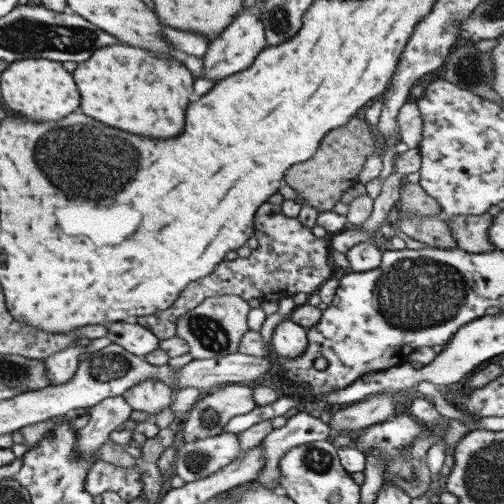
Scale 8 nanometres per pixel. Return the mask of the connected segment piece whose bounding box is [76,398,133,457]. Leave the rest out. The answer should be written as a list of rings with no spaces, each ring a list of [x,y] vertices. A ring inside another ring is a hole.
[[[124,398],[104,399],[89,409],[89,422],[78,430],[78,455],[92,457],[108,441],[110,434],[130,418],[133,408]]]

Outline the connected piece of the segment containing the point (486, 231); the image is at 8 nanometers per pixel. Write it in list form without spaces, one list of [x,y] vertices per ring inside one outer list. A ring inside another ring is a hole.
[[[486,212],[478,216],[456,215],[447,218],[447,222],[456,242],[456,248],[469,253],[496,250],[489,241],[490,228],[494,222],[493,216],[489,213]]]

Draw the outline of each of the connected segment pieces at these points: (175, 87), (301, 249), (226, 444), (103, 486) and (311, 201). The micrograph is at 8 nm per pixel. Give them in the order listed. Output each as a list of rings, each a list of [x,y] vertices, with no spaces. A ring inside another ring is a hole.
[[[126,44],[95,50],[73,71],[80,94],[79,111],[108,126],[150,138],[174,138],[184,128],[184,112],[195,98],[194,81],[183,61],[163,59],[152,51]]]
[[[270,202],[262,204],[255,215],[255,237],[258,239],[260,246],[257,249],[252,249],[250,256],[247,258],[238,257],[234,260],[224,259],[220,264],[216,265],[214,272],[211,272],[208,276],[189,282],[170,308],[156,314],[137,317],[133,321],[151,330],[160,340],[164,340],[176,334],[176,319],[198,306],[205,298],[224,294],[236,294],[248,301],[251,298],[279,301],[282,297],[290,298],[294,294],[298,294],[298,292],[305,292],[310,296],[316,292],[319,286],[322,286],[332,277],[334,266],[330,259],[331,250],[326,243],[326,239],[316,238],[311,229],[304,227],[299,222],[298,217],[288,218],[284,216],[281,206],[278,206],[278,204],[270,204]]]
[[[230,432],[180,444],[177,446],[173,475],[179,476],[186,483],[207,478],[218,470],[228,467],[238,457],[238,453],[240,453],[240,440],[238,440],[238,435]]]
[[[99,460],[86,474],[85,488],[92,497],[106,491],[116,492],[124,502],[137,498],[142,490],[142,475],[138,469],[124,469]]]
[[[353,117],[346,125],[331,130],[323,137],[318,148],[322,152],[320,156],[316,156],[316,162],[308,160],[308,162],[292,166],[286,172],[284,180],[288,182],[288,186],[296,188],[297,194],[308,206],[313,206],[320,213],[332,211],[342,194],[359,183],[360,172],[362,172],[366,157],[379,151],[377,145],[374,145],[374,137],[370,136],[371,129],[365,119]]]

